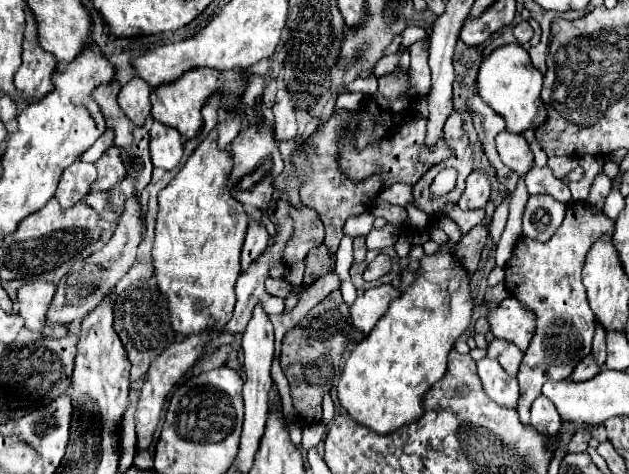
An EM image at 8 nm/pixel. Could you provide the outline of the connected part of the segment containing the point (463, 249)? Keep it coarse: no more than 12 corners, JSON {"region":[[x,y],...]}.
{"region":[[476,225],[456,245],[456,257],[474,273],[488,229]]}

